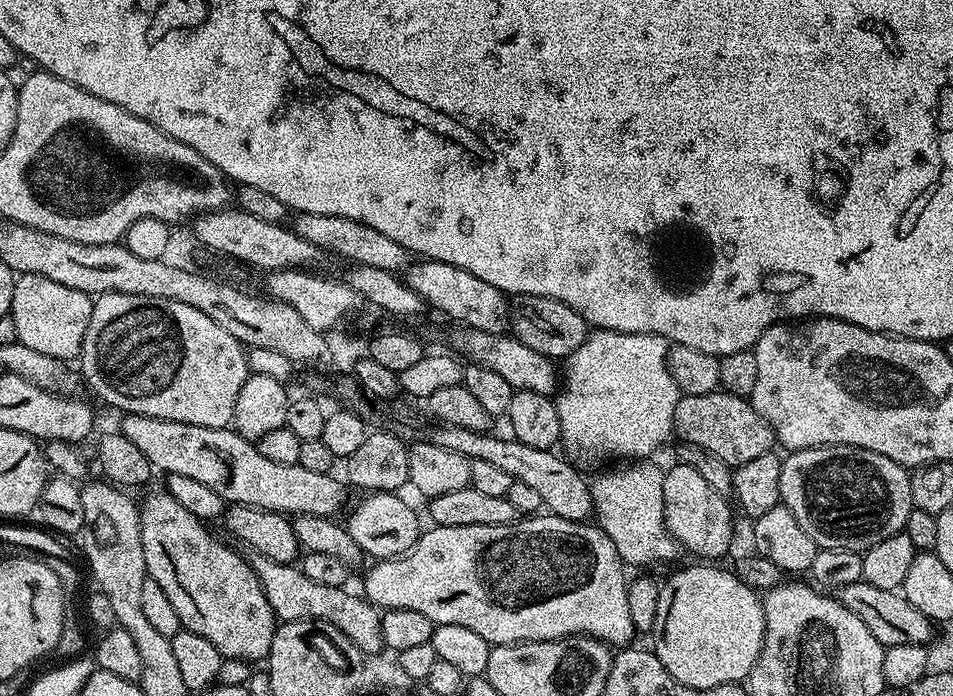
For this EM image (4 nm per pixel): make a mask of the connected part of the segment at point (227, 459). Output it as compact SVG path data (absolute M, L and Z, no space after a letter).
M131 414L123 419L118 424L119 431L130 438L130 442L134 442L142 454L146 454L153 469L160 471L161 468L164 474L187 474L210 486L210 490L214 490L214 494L221 496L228 504L274 510L292 518L306 514L332 518L344 504L345 485L340 485L335 475L317 474L314 470L305 470L300 464L281 466L278 462L269 462L262 458L253 441L231 427L207 428L166 418Z

